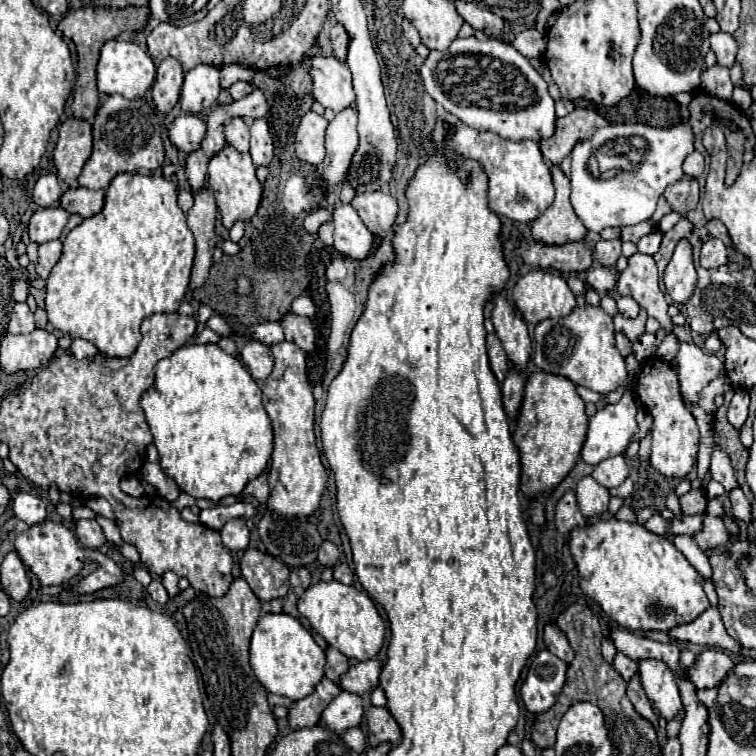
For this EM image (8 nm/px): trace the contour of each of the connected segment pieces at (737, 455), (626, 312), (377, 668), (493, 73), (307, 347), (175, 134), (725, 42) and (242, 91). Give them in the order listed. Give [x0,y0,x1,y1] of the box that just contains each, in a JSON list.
[[713,392,755,504],[617,298,639,318],[341,660,383,694],[421,36,555,142],[281,312,315,352],[167,114,205,152],[711,32,737,68],[229,82,253,100]]

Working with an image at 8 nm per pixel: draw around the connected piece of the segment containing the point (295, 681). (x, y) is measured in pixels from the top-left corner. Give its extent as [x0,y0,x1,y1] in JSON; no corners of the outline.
[251,614,325,702]

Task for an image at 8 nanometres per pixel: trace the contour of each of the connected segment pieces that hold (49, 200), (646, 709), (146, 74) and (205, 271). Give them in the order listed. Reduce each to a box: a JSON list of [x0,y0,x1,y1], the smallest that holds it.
[[33,174,63,208],[627,674,657,728],[97,40,155,98],[187,188,217,290]]

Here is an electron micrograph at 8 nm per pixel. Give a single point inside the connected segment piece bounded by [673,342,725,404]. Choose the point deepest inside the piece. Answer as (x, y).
(695, 368)

